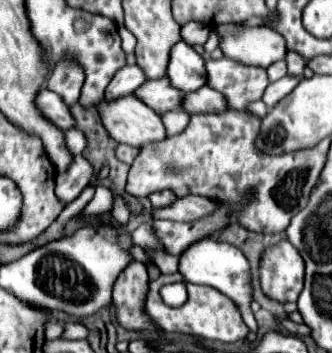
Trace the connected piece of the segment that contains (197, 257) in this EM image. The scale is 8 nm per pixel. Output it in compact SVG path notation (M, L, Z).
M206 237L194 245L190 245L182 255L180 255L180 263L178 263L178 273L182 273L184 281L188 283L196 283L196 285L208 285L214 287L218 291L222 291L224 295L228 295L242 313L244 323L250 327L252 333L258 333L258 323L252 315L250 309L250 301L252 301L252 287L250 287L250 265L248 259L242 255L240 249L236 249L230 243L222 243L216 241L212 237Z

